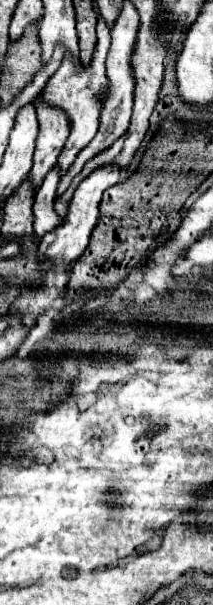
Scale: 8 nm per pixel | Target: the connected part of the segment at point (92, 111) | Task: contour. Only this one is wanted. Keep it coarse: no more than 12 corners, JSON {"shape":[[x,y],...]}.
{"shape":[[98,19],[98,43],[88,69],[72,57],[38,97],[62,109],[68,141],[56,169],[66,175],[94,139],[106,91],[110,31]]}

